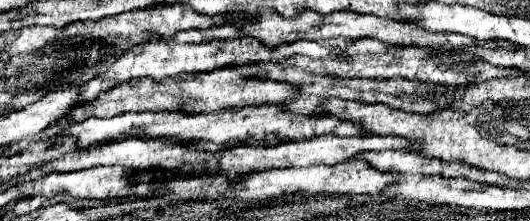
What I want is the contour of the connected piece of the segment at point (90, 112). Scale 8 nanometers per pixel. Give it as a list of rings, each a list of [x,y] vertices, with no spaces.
[[[218,68],[210,72],[192,74],[190,78],[168,78],[162,82],[152,82],[148,78],[134,78],[116,84],[112,90],[102,92],[96,100],[86,102],[84,106],[78,106],[68,112],[68,116],[74,122],[82,122],[90,116],[96,118],[110,118],[124,112],[144,112],[144,110],[170,110],[170,112],[208,112],[208,110],[222,110],[232,106],[258,106],[258,104],[278,104],[290,96],[296,96],[296,92],[288,84],[280,82],[260,82],[254,78],[246,78],[242,74],[236,74],[228,68]]]

